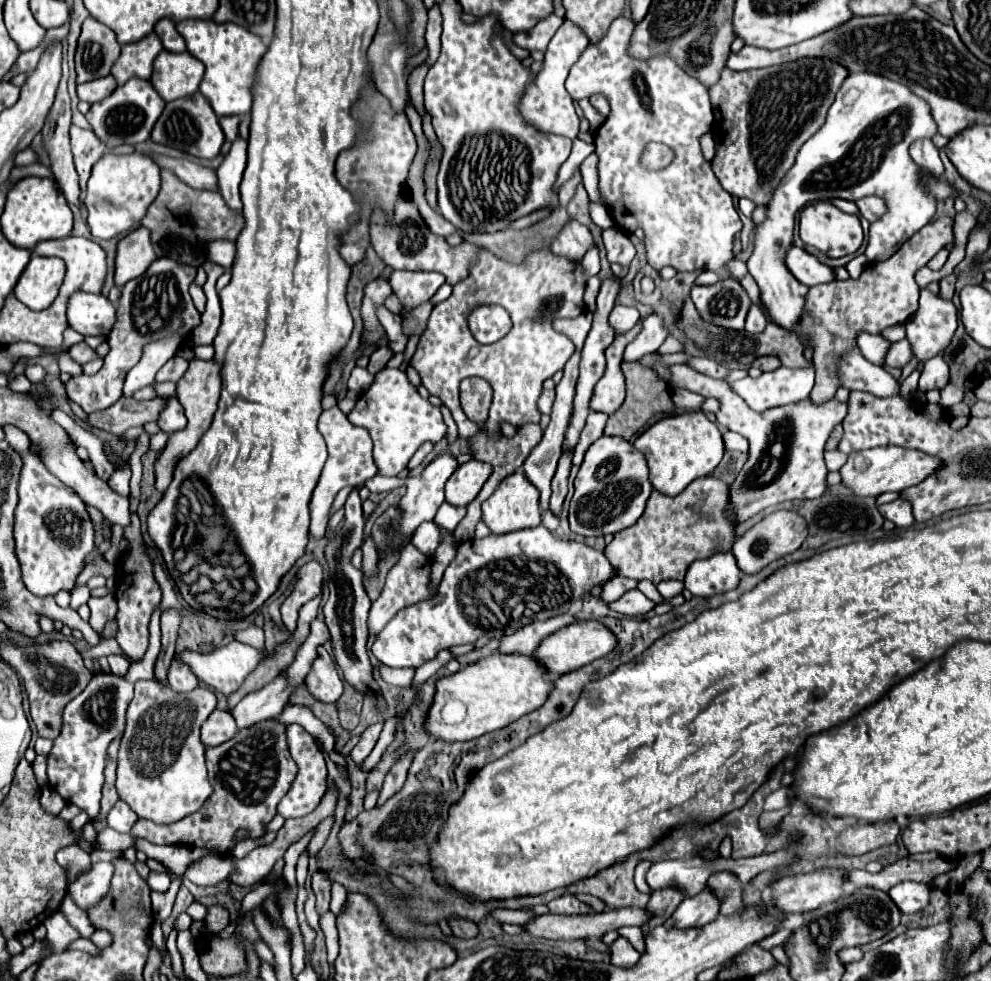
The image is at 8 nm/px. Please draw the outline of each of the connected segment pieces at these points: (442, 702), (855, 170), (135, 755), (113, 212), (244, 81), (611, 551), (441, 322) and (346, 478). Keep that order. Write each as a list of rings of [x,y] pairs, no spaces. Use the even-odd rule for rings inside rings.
[[[490,654],[436,682],[436,696],[428,712],[426,730],[444,742],[474,740],[538,710],[552,688],[554,682],[548,678],[546,668],[532,656]]]
[[[870,72],[850,74],[844,80],[828,110],[824,126],[804,142],[794,166],[774,190],[772,200],[766,206],[764,222],[756,224],[754,250],[746,266],[760,286],[760,298],[770,322],[794,330],[794,324],[798,324],[798,318],[802,316],[804,292],[808,292],[808,288],[800,284],[784,264],[784,254],[792,246],[794,218],[802,206],[828,198],[858,200],[860,196],[870,194],[882,196],[888,204],[888,212],[882,220],[870,225],[864,252],[870,262],[888,260],[898,246],[934,218],[936,202],[920,182],[918,164],[912,164],[912,158],[908,156],[912,140],[932,138],[934,134],[936,124],[932,114],[928,114],[928,104],[918,100],[904,84]]]
[[[140,680],[134,686],[134,698],[126,714],[126,730],[120,742],[116,790],[138,818],[156,824],[170,824],[194,814],[212,796],[200,726],[216,708],[216,696],[206,686],[192,692],[174,692],[170,684],[158,680]]]
[[[106,152],[92,168],[92,176],[88,180],[88,194],[86,194],[86,208],[88,208],[88,226],[94,238],[108,240],[140,226],[144,212],[156,200],[160,190],[160,168],[150,156],[140,152],[120,156]]]
[[[182,20],[176,24],[176,30],[186,40],[188,52],[206,68],[200,92],[206,96],[216,116],[242,116],[250,112],[256,68],[268,50],[266,44],[238,24],[216,24],[214,20]]]
[[[712,476],[694,480],[680,496],[664,496],[652,490],[642,518],[634,526],[620,530],[606,546],[604,556],[618,568],[620,576],[634,580],[646,578],[652,584],[660,584],[662,580],[684,580],[694,560],[732,548],[734,522],[726,518],[726,510],[730,508],[726,498],[728,484]]]
[[[486,248],[480,250],[476,264],[470,268],[470,276],[454,286],[448,300],[434,306],[410,360],[410,366],[420,374],[422,386],[450,408],[460,438],[468,440],[480,430],[466,417],[459,400],[460,382],[470,376],[484,378],[492,386],[492,404],[486,424],[490,436],[500,436],[500,422],[514,426],[540,422],[536,400],[542,392],[542,382],[562,370],[574,354],[574,344],[564,334],[554,332],[552,320],[580,316],[584,312],[584,288],[586,276],[580,262],[554,256],[550,250],[530,252],[520,264],[504,262]],[[484,304],[500,304],[512,320],[510,332],[488,346],[476,342],[468,330],[468,312]]]
[[[338,406],[322,412],[322,416],[318,420],[318,432],[326,440],[328,460],[322,468],[322,474],[318,478],[318,484],[316,484],[312,500],[310,500],[310,518],[312,518],[310,534],[320,540],[326,534],[328,520],[330,520],[330,510],[332,510],[332,502],[334,502],[336,494],[344,486],[364,484],[368,478],[372,478],[378,472],[378,468],[372,460],[372,440],[368,436],[368,432],[364,432],[364,428],[356,428],[354,424],[350,424],[350,420],[340,412]]]

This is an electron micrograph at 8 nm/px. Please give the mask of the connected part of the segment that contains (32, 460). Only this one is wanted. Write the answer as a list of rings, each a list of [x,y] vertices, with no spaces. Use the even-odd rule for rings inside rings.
[[[4,426],[6,442],[20,452],[24,466],[20,474],[18,496],[20,502],[16,506],[16,526],[14,526],[14,542],[16,542],[16,558],[20,562],[24,586],[34,596],[54,596],[60,590],[70,592],[76,584],[76,578],[86,566],[88,554],[96,548],[94,544],[94,524],[86,512],[86,504],[72,492],[66,484],[62,484],[56,476],[52,476],[44,462],[38,456],[28,452],[30,438],[16,426]]]

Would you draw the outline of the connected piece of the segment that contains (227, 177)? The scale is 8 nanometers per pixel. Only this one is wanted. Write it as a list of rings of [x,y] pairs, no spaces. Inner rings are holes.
[[[238,136],[230,148],[230,152],[226,154],[224,162],[220,164],[218,172],[218,190],[224,198],[224,202],[228,204],[228,208],[232,210],[242,210],[242,200],[240,200],[240,182],[242,182],[242,174],[246,168],[246,148],[248,142]]]

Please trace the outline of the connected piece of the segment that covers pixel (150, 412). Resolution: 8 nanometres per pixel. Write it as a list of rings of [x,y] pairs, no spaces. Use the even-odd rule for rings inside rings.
[[[120,398],[112,408],[90,414],[90,424],[98,430],[124,434],[132,426],[144,426],[146,422],[156,422],[158,414],[166,406],[166,398],[152,398],[138,402],[134,398]]]

